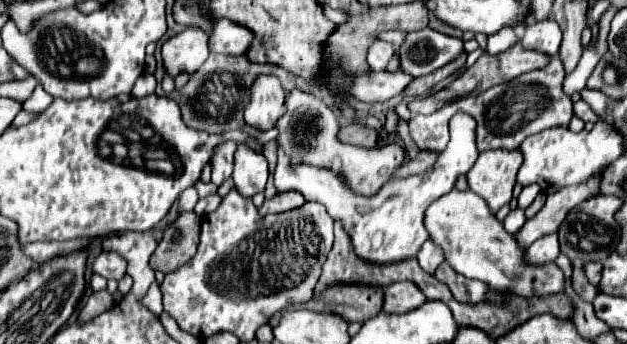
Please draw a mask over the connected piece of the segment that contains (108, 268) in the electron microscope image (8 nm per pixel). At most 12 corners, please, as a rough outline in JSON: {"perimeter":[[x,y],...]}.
{"perimeter":[[101,250],[93,272],[119,280],[127,268],[125,258]]}

